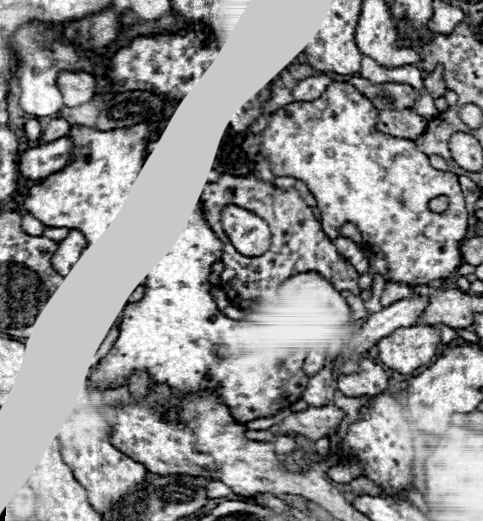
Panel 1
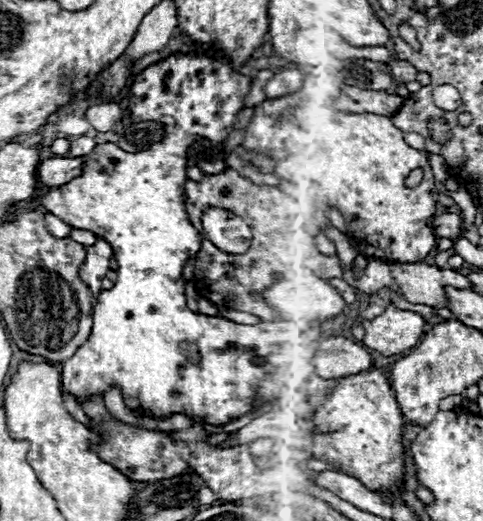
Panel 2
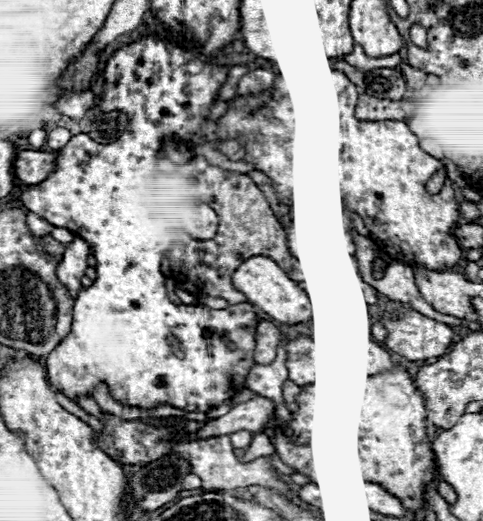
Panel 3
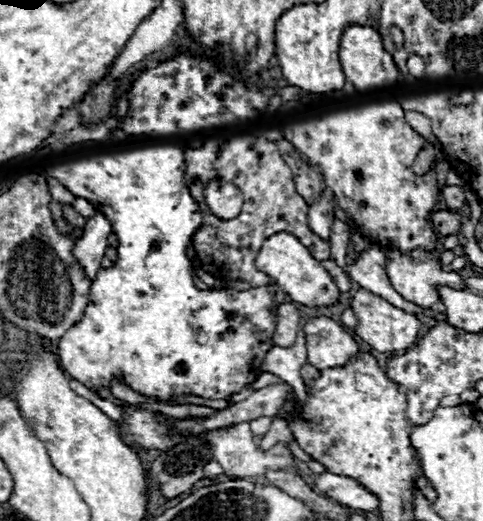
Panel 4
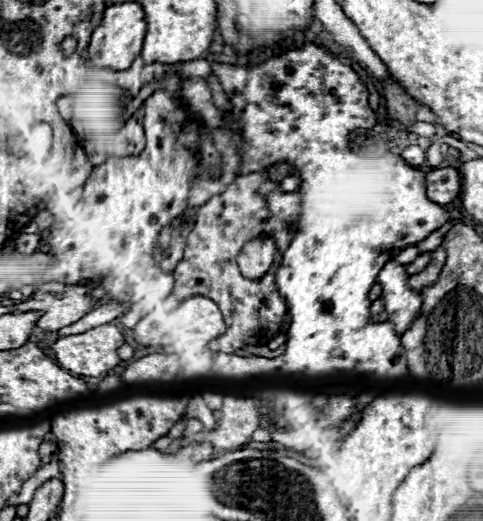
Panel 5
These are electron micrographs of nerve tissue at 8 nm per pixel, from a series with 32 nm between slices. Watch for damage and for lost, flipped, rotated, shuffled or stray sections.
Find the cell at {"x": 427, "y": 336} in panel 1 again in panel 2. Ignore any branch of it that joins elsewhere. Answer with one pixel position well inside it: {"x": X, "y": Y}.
{"x": 393, "y": 331}

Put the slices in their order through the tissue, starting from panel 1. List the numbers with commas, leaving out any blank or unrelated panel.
1, 2, 3, 4, 5

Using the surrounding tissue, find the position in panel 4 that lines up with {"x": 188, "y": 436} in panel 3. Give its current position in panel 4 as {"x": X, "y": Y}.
{"x": 207, "y": 423}

